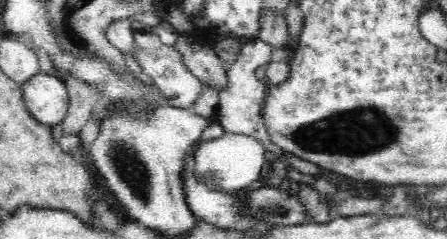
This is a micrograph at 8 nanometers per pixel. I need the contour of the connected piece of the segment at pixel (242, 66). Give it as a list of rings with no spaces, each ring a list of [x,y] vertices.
[[[260,38],[253,39],[252,41],[243,44],[240,51],[240,57],[227,67],[227,84],[225,88],[219,91],[219,105],[216,111],[216,119],[224,131],[228,133],[241,133],[254,137],[266,148],[266,151],[272,151],[280,157],[280,161],[276,163],[268,163],[262,178],[268,181],[268,185],[273,185],[274,188],[280,188],[280,184],[284,178],[288,178],[288,167],[291,165],[288,160],[283,156],[284,151],[278,147],[278,144],[272,142],[264,120],[262,119],[262,103],[265,101],[266,90],[261,87],[261,81],[256,78],[256,69],[260,65],[266,65],[270,62],[272,57],[272,45],[262,41]]]

